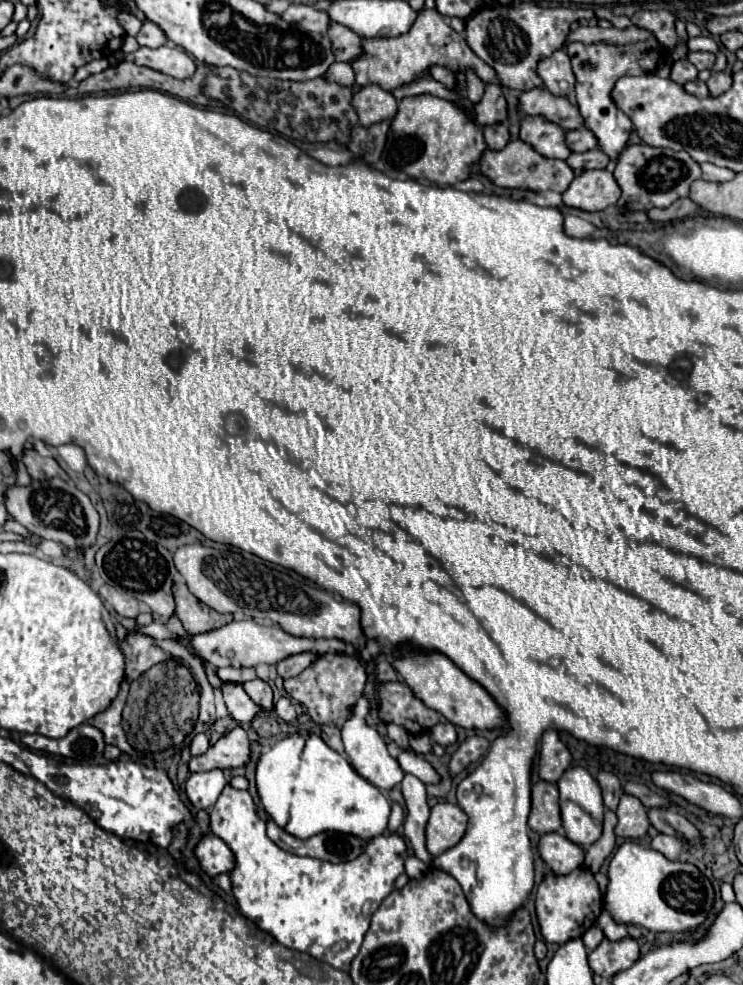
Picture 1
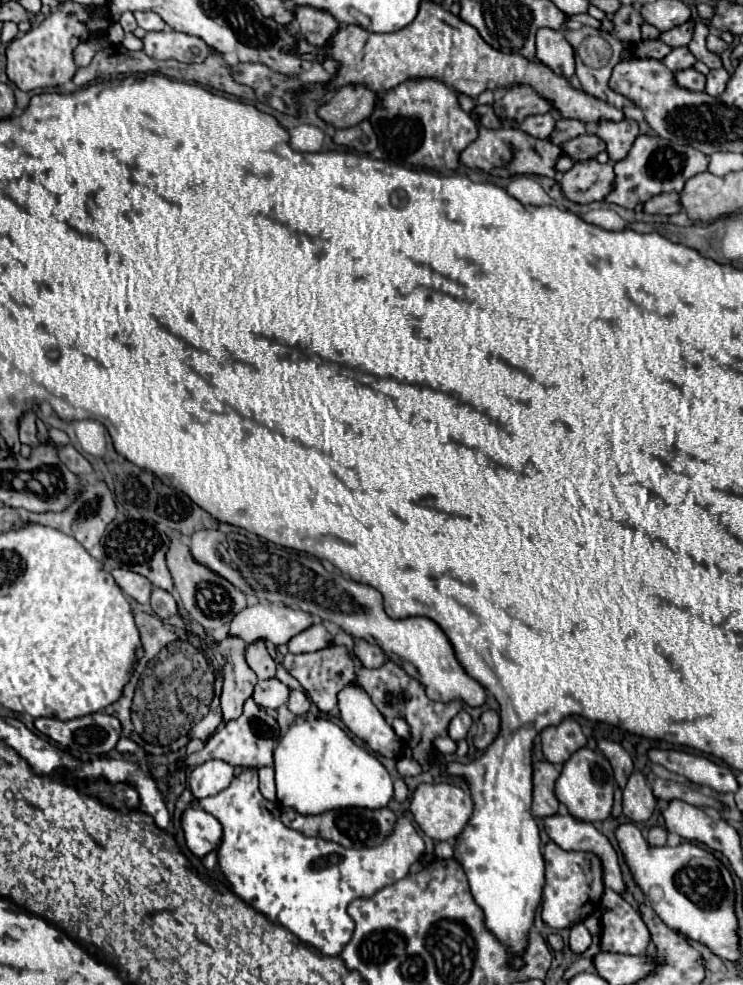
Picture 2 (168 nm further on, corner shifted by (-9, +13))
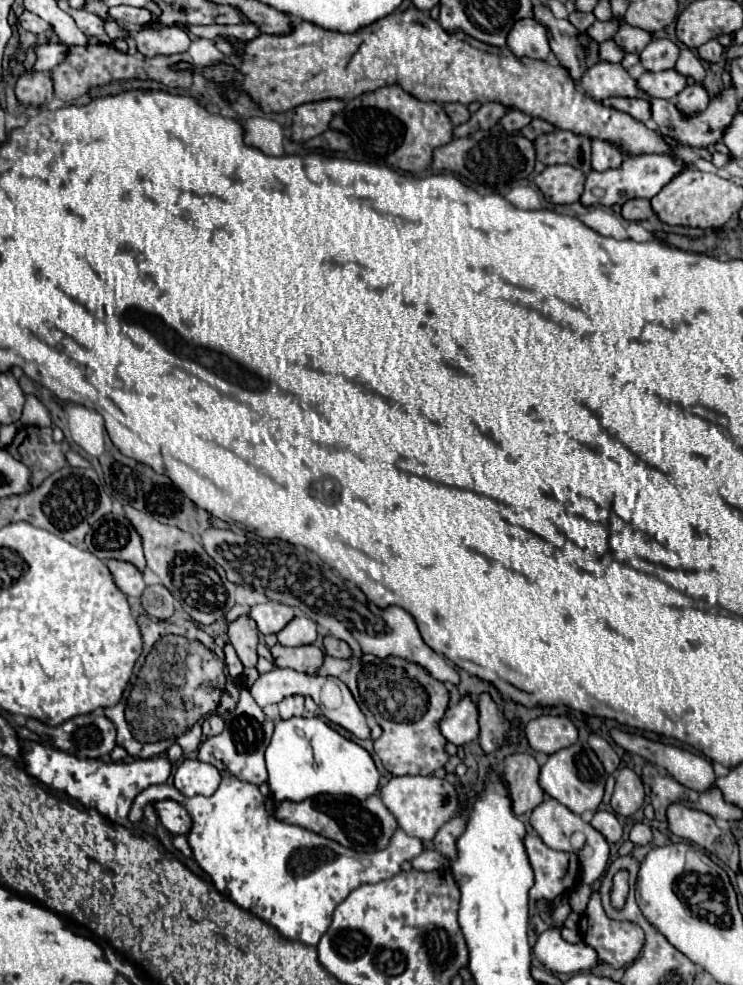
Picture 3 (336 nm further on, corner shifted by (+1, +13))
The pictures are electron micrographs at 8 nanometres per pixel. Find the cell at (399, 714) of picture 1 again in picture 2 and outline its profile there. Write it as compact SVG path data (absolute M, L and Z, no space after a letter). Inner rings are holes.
M384 661L382 667L378 669L366 669L360 667L356 671L356 685L360 685L372 699L372 703L378 707L378 711L384 717L402 717L408 727L410 727L410 739L404 743L402 755L396 759L396 769L402 777L416 777L428 769L434 767L434 759L440 755L438 749L434 747L436 737L448 737L448 723L450 719L462 711L462 701L450 701L450 703L440 703L432 701L426 697L426 687L410 677L400 665L394 661Z

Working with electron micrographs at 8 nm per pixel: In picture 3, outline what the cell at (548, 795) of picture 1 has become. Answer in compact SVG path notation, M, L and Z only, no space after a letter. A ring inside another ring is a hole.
M514 753L504 759L502 777L510 787L512 809L516 815L532 813L544 801L544 791L538 785L538 775L540 765L532 755Z

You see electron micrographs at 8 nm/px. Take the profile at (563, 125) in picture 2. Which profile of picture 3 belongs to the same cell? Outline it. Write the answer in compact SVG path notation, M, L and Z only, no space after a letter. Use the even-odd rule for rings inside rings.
M532 119L532 123L528 127L524 127L520 133L526 139L536 141L540 135L546 135L546 133L552 133L552 131L554 131L554 127L548 121L544 121L544 119Z

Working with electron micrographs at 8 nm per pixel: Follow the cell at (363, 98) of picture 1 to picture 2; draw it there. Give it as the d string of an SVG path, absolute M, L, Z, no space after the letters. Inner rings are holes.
M346 85L338 89L332 99L318 107L318 117L332 125L334 129L348 129L358 125L370 115L370 107L374 107L376 93L368 91L362 85Z

